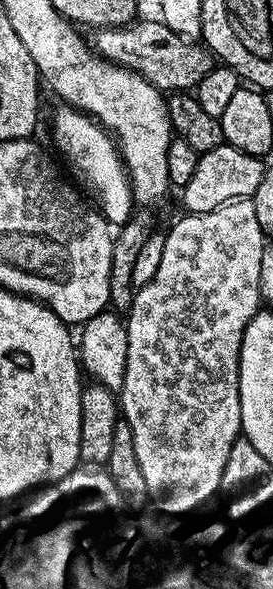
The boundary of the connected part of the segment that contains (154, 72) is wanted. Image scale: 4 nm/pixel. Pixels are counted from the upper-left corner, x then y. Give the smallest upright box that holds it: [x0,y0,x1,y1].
[91,20,215,93]

